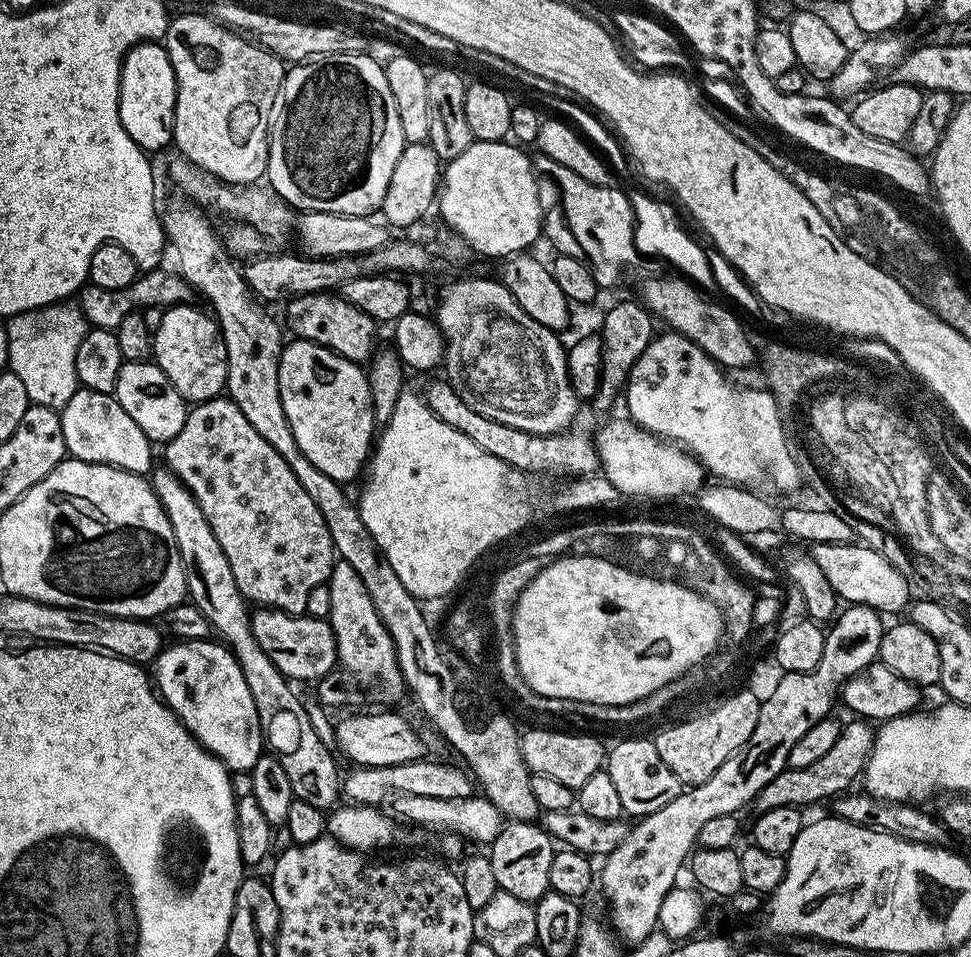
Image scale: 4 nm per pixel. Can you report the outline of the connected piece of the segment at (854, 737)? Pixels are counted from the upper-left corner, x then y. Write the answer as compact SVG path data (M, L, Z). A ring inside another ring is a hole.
M852 718L849 724L845 723L840 729L838 742L830 746L830 751L822 754L818 762L814 762L805 768L785 768L783 772L770 782L756 797L754 808L757 813L765 812L778 806L805 806L804 804L816 804L819 800L827 801L841 794L847 793L853 787L852 783L861 779L868 756L872 752L872 743L876 733L873 725L863 718Z

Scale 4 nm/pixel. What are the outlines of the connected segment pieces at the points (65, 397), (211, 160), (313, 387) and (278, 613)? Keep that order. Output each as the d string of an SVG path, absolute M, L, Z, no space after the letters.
M61 302L34 311L20 312L7 319L9 371L21 379L29 401L61 411L80 388L77 354L90 325L79 305Z
M184 12L181 16L171 17L168 34L162 41L168 50L170 66L174 66L174 78L176 79L176 121L172 124L172 138L174 148L177 148L179 155L185 160L194 162L202 170L214 174L219 180L226 184L237 186L252 186L265 179L268 170L268 141L270 139L270 116L268 111L275 109L278 104L280 87L284 85L284 73L286 71L285 61L277 58L273 52L268 52L259 44L252 43L251 40L243 37L238 32L224 27L223 24L212 19L211 15L200 12Z
M292 338L283 345L278 392L294 440L314 467L339 482L352 480L365 471L378 425L368 374L361 365L320 344Z
M257 607L251 613L252 633L262 646L266 658L278 666L278 670L289 681L312 680L318 682L324 676L328 676L337 667L336 639L334 630L327 619L319 620L310 615L291 616L289 612L283 612L277 608Z

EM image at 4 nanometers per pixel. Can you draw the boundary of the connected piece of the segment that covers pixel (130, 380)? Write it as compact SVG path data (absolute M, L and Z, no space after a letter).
M129 360L121 366L114 395L122 409L138 422L149 439L160 446L167 444L174 434L178 434L178 430L182 430L188 417L189 405L184 396L174 390L164 371L148 360Z

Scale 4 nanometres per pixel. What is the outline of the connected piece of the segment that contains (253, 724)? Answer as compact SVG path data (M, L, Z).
M215 639L172 642L154 661L154 687L159 699L190 730L197 742L232 772L251 772L265 751L258 710L236 657Z

